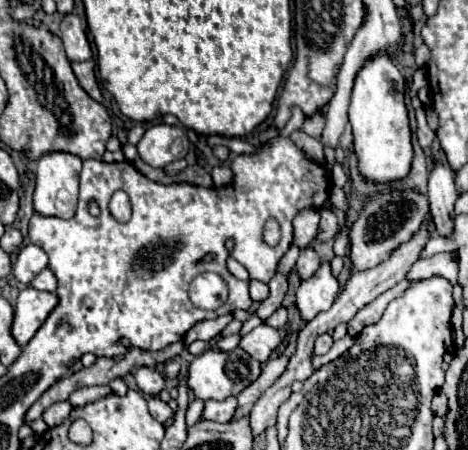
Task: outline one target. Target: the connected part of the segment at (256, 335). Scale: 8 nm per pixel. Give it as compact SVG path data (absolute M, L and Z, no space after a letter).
M263 323L263 325L255 327L251 333L247 333L247 335L241 339L239 347L241 347L243 351L247 351L253 359L265 363L265 361L269 359L269 355L271 355L281 343L283 343L281 333L279 333L277 329L273 329L273 327L269 327L267 323Z

